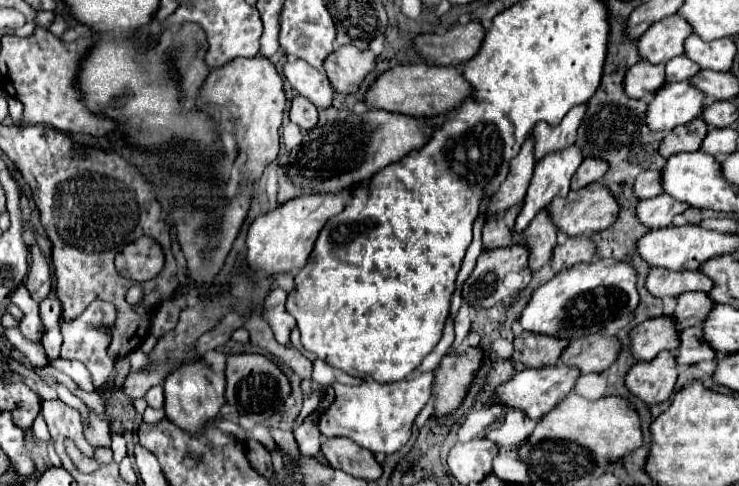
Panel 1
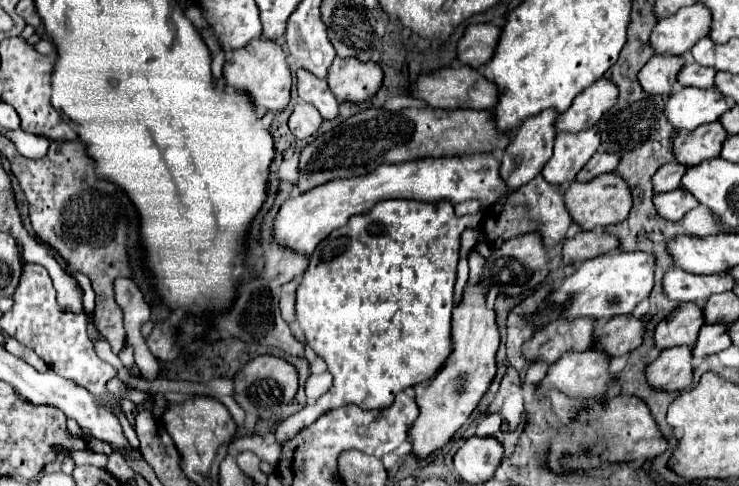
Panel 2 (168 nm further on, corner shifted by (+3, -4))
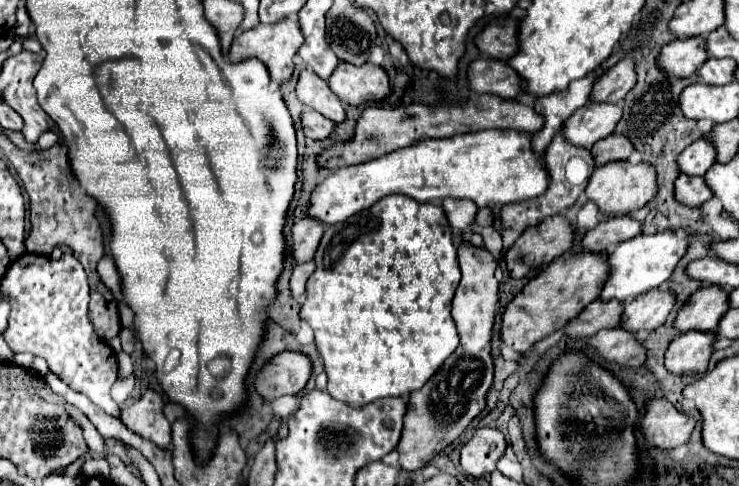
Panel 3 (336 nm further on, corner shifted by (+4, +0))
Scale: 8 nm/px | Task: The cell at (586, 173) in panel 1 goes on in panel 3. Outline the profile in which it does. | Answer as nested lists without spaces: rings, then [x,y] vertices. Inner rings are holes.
[[[611,133],[609,137],[597,141],[591,149],[593,157],[595,157],[595,163],[597,165],[605,165],[609,161],[621,161],[621,159],[627,159],[631,153],[633,153],[633,143],[623,137],[623,135],[617,135],[617,133]]]

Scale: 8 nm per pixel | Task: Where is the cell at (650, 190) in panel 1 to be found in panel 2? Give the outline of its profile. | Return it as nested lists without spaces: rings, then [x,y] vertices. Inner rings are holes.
[[[674,161],[660,167],[652,177],[654,193],[666,193],[670,189],[676,189],[680,185],[680,177],[682,177],[684,171],[686,171],[686,165],[678,165]]]

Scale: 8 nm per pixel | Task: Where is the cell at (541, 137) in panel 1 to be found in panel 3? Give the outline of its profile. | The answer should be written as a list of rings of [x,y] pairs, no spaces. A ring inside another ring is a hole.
[[[625,57],[615,67],[611,67],[593,87],[591,101],[605,101],[605,103],[621,103],[625,95],[637,83],[635,61],[633,57]]]

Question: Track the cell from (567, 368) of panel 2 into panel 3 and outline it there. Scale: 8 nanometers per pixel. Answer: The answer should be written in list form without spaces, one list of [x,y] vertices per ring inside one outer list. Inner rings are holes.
[[[601,329],[597,335],[585,341],[587,347],[595,349],[603,359],[625,363],[627,367],[639,367],[645,363],[647,349],[637,341],[637,335],[623,329]]]

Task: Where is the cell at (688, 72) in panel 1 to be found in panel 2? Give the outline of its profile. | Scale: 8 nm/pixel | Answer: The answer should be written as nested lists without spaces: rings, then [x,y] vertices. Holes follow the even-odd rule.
[[[686,63],[686,65],[680,69],[676,81],[678,81],[680,85],[710,89],[712,83],[714,83],[714,75],[716,75],[714,69],[706,69],[706,67],[702,67],[702,65],[698,65],[698,63]]]

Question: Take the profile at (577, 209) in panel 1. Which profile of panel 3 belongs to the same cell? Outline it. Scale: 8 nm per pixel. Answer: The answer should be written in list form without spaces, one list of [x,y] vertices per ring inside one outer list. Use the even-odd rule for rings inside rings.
[[[611,161],[609,165],[595,167],[589,185],[585,189],[587,199],[595,201],[601,209],[601,213],[617,215],[617,213],[631,213],[635,209],[641,209],[657,195],[657,171],[649,163],[629,163],[629,161]]]

